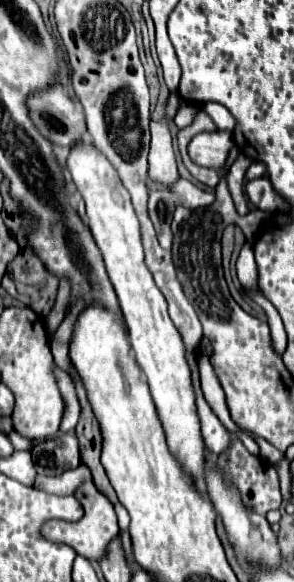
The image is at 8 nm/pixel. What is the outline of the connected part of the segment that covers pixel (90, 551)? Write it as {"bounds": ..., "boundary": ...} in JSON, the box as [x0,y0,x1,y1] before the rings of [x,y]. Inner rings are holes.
{"bounds":[42,481,118,561],"boundary":[[[92,481],[80,483],[80,487],[74,493],[76,493],[76,499],[80,499],[80,505],[84,507],[84,517],[78,523],[66,523],[66,521],[52,519],[52,521],[44,523],[42,535],[44,535],[44,539],[48,539],[52,543],[60,541],[64,545],[70,545],[80,557],[86,557],[90,561],[100,561],[106,555],[108,543],[118,535],[116,511],[112,507],[112,503],[94,487]]]}

